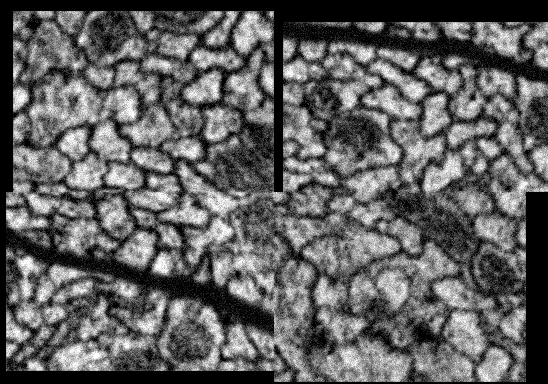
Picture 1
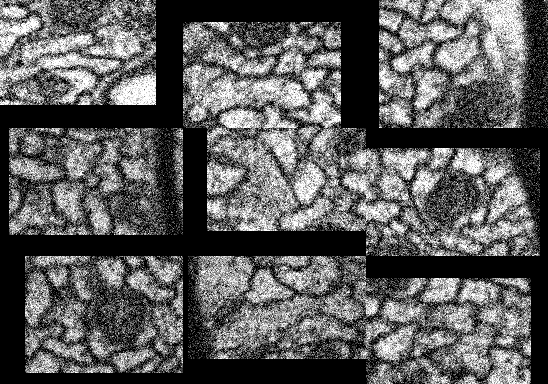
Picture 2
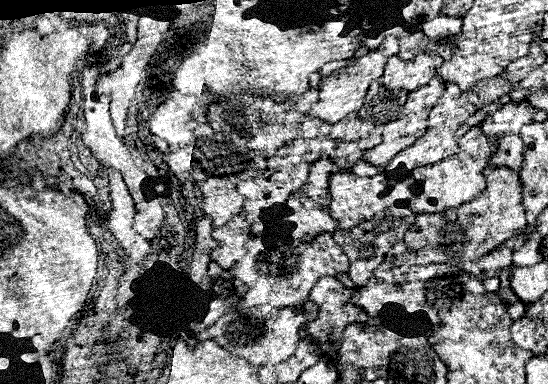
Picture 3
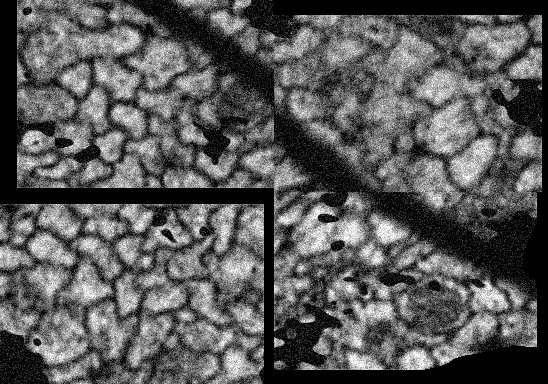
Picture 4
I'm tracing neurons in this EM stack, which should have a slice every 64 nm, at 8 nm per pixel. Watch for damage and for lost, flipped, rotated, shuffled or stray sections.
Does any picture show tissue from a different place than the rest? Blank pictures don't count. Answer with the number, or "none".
3

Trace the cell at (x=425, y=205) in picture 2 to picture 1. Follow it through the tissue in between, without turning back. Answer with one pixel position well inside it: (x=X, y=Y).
(x=547, y=109)

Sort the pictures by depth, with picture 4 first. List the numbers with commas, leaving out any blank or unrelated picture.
4, 1, 2

